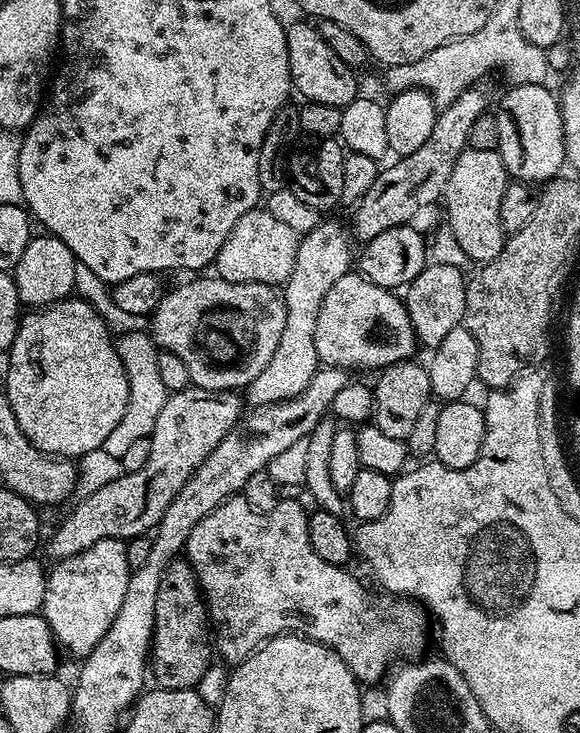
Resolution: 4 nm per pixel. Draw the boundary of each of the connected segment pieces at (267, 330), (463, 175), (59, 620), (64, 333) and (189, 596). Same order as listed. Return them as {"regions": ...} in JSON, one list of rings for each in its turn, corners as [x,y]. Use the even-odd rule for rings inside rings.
{"regions":[[[[215,274],[180,284],[163,293],[155,312],[150,317],[150,335],[157,349],[178,354],[190,370],[192,384],[211,392],[231,392],[247,389],[249,384],[266,370],[266,362],[278,350],[282,326],[286,326],[286,302],[283,291],[275,284],[258,282],[230,282]]],[[[467,147],[462,154],[458,154],[458,162],[454,162],[454,171],[450,174],[450,182],[446,182],[446,190],[442,197],[442,205],[444,204],[445,210],[448,211],[446,227],[452,231],[454,238],[458,238],[458,246],[473,265],[488,264],[494,258],[498,258],[498,254],[504,249],[506,233],[501,224],[500,207],[502,194],[506,194],[509,183],[510,177],[499,151],[474,150]]],[[[106,538],[102,542],[94,542],[94,546],[70,558],[53,563],[51,567],[48,572],[42,609],[44,621],[50,626],[53,637],[63,647],[64,644],[68,647],[70,655],[77,656],[77,658],[86,657],[98,646],[98,642],[102,642],[102,636],[106,634],[106,630],[110,630],[110,622],[118,618],[122,597],[126,595],[126,582],[130,582],[132,577],[132,567],[126,562],[126,543],[122,540]]],[[[76,299],[59,300],[47,308],[25,311],[20,317],[18,334],[6,353],[6,391],[22,434],[38,450],[61,458],[79,458],[90,454],[90,450],[103,448],[110,430],[122,420],[128,401],[128,379],[122,358],[118,358],[113,333],[108,333],[103,318],[86,301]]],[[[177,558],[166,566],[162,574],[162,583],[158,585],[158,598],[154,602],[154,630],[150,647],[150,672],[156,675],[155,683],[170,690],[196,688],[202,682],[206,670],[214,663],[214,632],[210,627],[207,603],[201,593],[200,583],[192,565],[187,559]]]]}

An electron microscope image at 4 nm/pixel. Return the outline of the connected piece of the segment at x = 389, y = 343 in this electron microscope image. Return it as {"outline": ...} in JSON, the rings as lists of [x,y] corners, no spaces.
{"outline":[[[352,270],[338,278],[334,286],[330,286],[330,291],[322,302],[322,310],[318,310],[318,326],[314,329],[314,350],[321,365],[345,370],[353,370],[352,368],[383,370],[391,364],[401,364],[404,360],[413,359],[417,355],[416,348],[418,349],[416,327],[412,324],[403,299],[395,291],[374,286],[374,282]]]}

